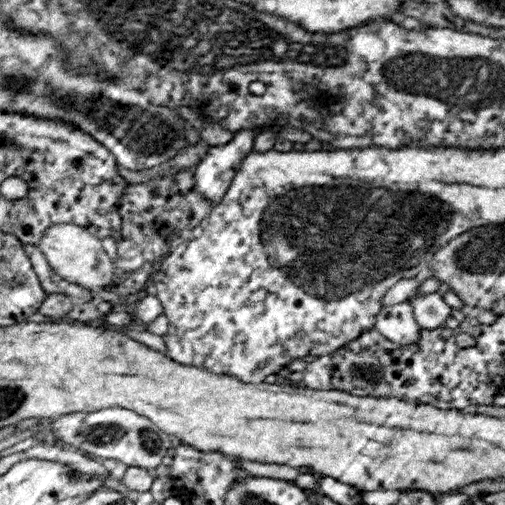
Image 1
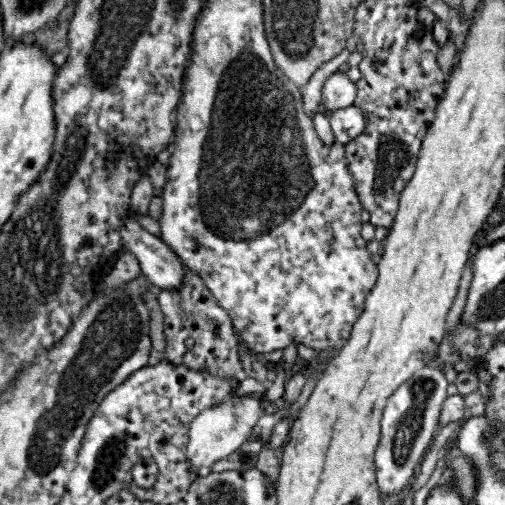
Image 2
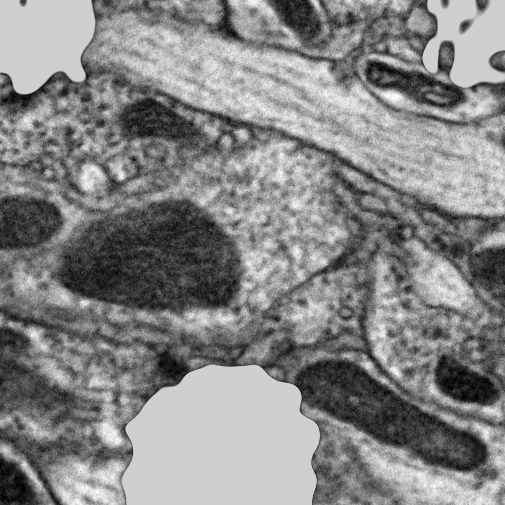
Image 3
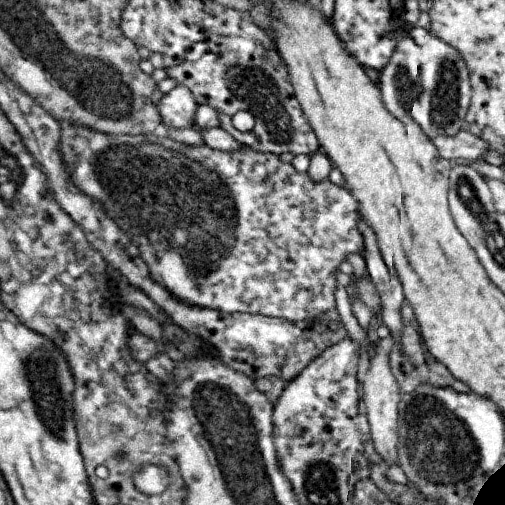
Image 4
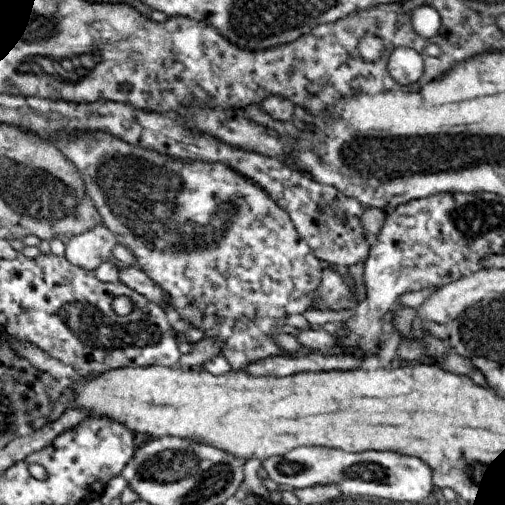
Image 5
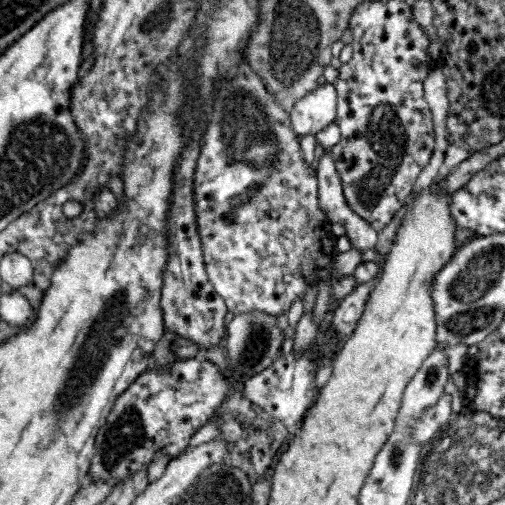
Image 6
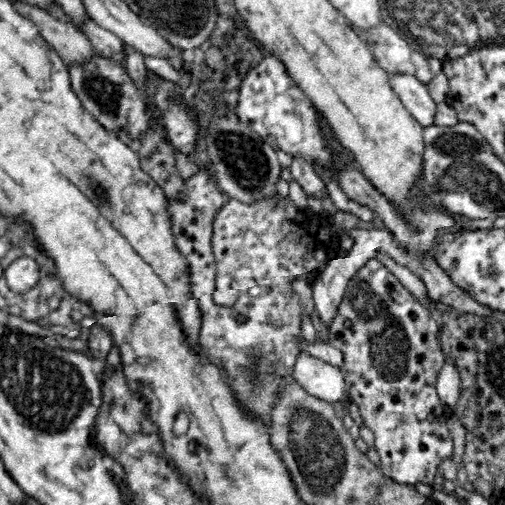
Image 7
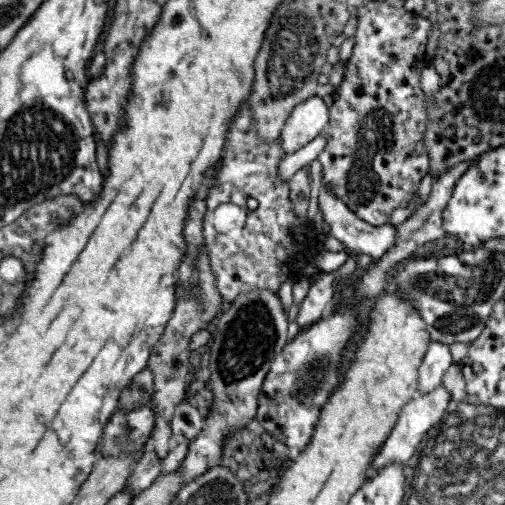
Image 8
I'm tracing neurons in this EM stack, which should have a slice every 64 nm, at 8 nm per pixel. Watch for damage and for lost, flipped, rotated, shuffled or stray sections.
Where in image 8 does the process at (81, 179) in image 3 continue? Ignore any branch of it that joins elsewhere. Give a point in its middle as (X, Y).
(303, 125)

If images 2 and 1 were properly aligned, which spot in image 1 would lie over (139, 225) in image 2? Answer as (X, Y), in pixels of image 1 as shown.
(259, 136)

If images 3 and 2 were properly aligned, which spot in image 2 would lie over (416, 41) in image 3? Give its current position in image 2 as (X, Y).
(456, 426)

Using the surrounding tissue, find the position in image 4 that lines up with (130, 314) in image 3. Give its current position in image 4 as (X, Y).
(118, 227)

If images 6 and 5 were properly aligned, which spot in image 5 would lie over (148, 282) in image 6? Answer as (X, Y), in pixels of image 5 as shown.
(324, 172)

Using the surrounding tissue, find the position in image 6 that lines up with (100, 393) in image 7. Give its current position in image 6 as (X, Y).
(89, 141)

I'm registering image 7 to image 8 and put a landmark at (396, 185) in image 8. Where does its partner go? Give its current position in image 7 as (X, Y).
(395, 297)

